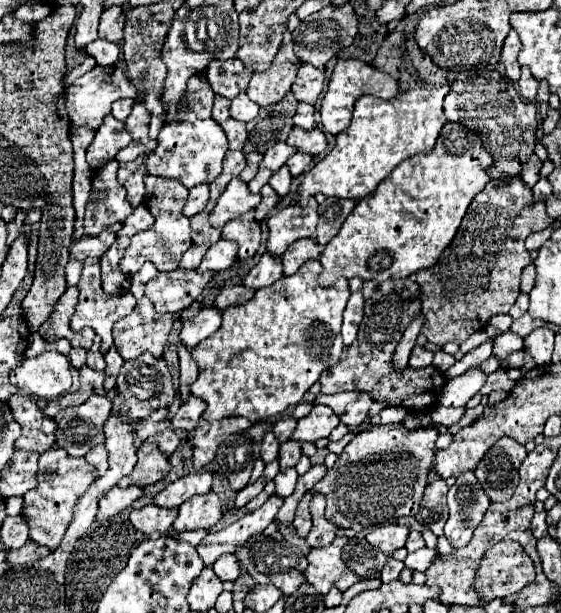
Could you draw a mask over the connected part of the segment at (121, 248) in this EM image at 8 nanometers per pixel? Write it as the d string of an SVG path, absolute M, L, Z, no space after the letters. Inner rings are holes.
M119 237L109 251L101 257L101 275L103 275L103 291L105 293L117 293L121 291L127 275L119 269L119 261L129 247L129 237Z

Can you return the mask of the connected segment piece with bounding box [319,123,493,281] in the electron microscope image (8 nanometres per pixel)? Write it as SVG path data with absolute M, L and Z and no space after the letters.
M445 123L441 135L433 147L433 151L425 155L413 155L413 159L405 159L373 195L357 201L351 215L341 225L339 233L325 245L319 261L323 269L337 277L361 277L363 281L387 281L391 277L409 277L421 269L433 267L437 263L443 249L453 241L463 215L471 199L489 183L487 169L493 165L491 155L483 149L477 133L459 123Z

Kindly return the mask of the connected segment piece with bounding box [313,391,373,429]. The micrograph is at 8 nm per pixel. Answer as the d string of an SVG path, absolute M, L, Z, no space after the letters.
M345 391L345 393L335 393L335 395L317 395L313 399L313 404L329 405L339 419L349 425L349 429L355 429L365 415L369 413L369 407L373 405L373 395L369 391Z

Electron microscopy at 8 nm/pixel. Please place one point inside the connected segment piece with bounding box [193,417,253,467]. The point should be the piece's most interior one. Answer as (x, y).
(208, 436)

